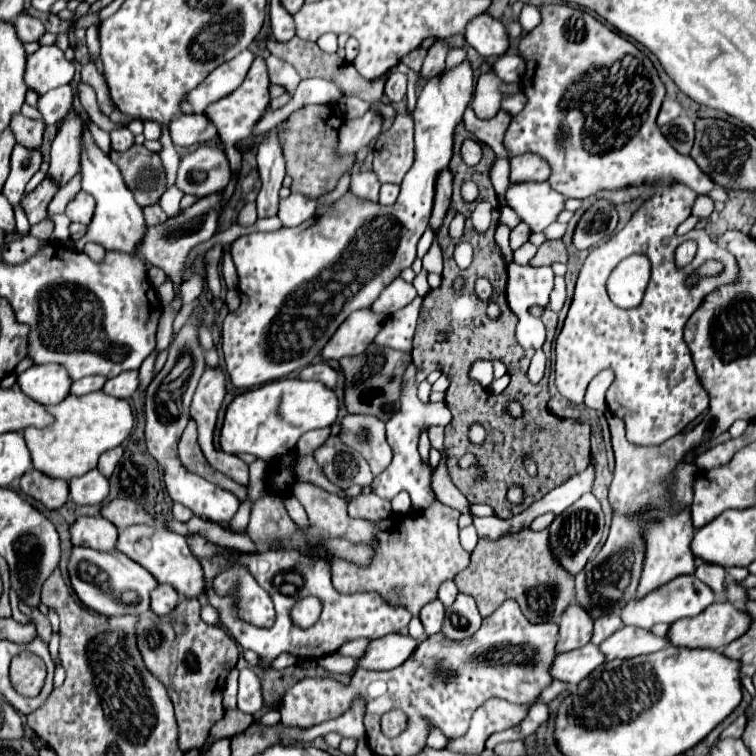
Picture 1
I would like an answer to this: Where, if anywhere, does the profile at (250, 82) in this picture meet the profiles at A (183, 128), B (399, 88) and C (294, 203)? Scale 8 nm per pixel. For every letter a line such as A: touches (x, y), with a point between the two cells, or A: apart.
A: touches (214, 123)
B: apart
C: apart

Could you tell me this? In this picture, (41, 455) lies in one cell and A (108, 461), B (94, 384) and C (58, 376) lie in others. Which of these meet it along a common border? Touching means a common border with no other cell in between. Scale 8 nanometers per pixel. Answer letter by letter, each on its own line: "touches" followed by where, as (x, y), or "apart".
A: touches (107, 450)
B: touches (85, 394)
C: touches (58, 402)

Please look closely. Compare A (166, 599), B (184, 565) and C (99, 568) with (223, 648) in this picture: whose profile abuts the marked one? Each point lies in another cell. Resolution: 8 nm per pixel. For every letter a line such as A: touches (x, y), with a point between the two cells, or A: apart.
A: touches (168, 612)
B: touches (189, 597)
C: touches (144, 612)

